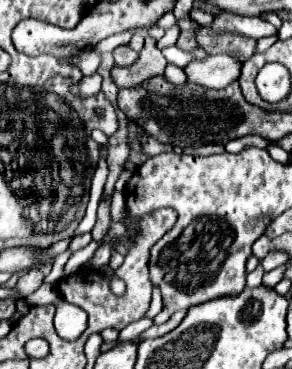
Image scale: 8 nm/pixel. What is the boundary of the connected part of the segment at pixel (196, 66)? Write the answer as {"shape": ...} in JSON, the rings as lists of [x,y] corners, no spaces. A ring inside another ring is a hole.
{"shape":[[[218,54],[208,56],[202,62],[190,62],[184,72],[188,82],[196,82],[206,88],[226,88],[232,80],[240,78],[240,64],[228,56]]]}

